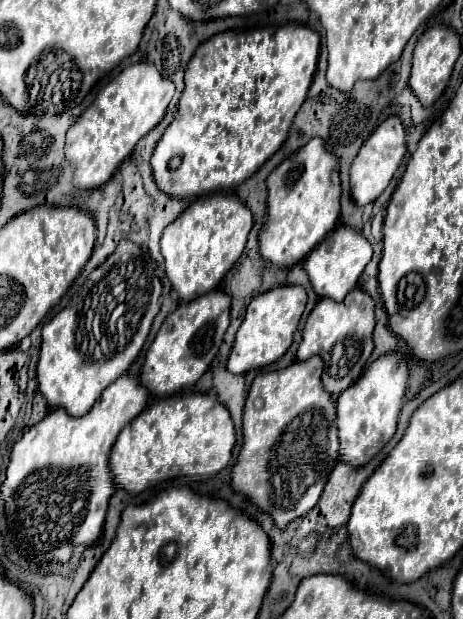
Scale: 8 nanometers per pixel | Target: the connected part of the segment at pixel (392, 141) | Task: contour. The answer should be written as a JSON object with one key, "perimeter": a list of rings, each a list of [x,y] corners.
{"perimeter":[[[390,116],[362,144],[358,158],[354,158],[354,162],[350,166],[350,188],[352,188],[352,198],[354,198],[356,206],[366,206],[366,204],[374,202],[386,190],[394,172],[398,170],[400,162],[404,160],[404,154],[406,154],[406,134],[404,134],[402,120],[398,116]]]}

